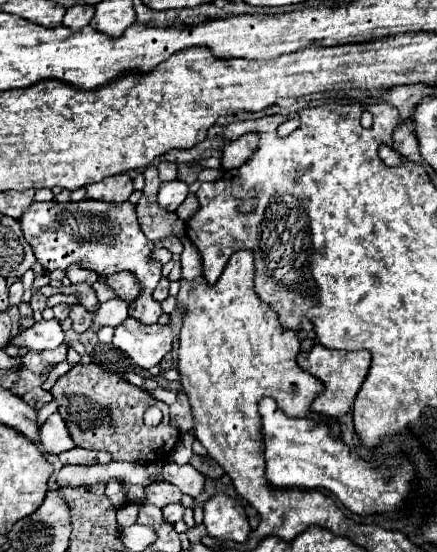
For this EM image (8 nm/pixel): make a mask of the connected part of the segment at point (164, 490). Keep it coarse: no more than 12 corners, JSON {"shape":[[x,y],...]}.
{"shape":[[150,483],[138,505],[166,507],[178,503],[182,491],[172,483]]}

